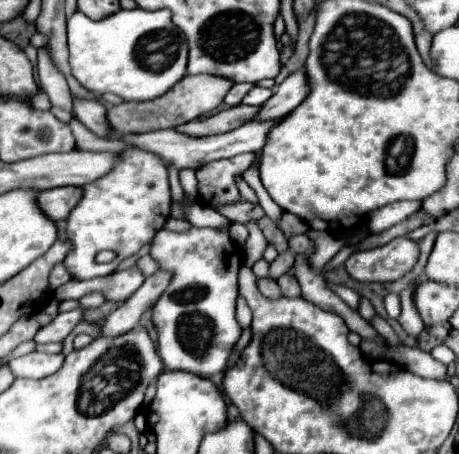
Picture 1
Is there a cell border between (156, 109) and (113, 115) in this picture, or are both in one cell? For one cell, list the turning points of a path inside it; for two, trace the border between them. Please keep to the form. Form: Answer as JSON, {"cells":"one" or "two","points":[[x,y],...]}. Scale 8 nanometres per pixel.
{"cells":"one","points":[[134,115]]}

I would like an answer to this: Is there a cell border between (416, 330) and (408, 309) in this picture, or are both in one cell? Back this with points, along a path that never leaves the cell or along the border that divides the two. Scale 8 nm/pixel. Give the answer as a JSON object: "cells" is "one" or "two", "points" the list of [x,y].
{"cells":"one","points":[[412,320]]}

